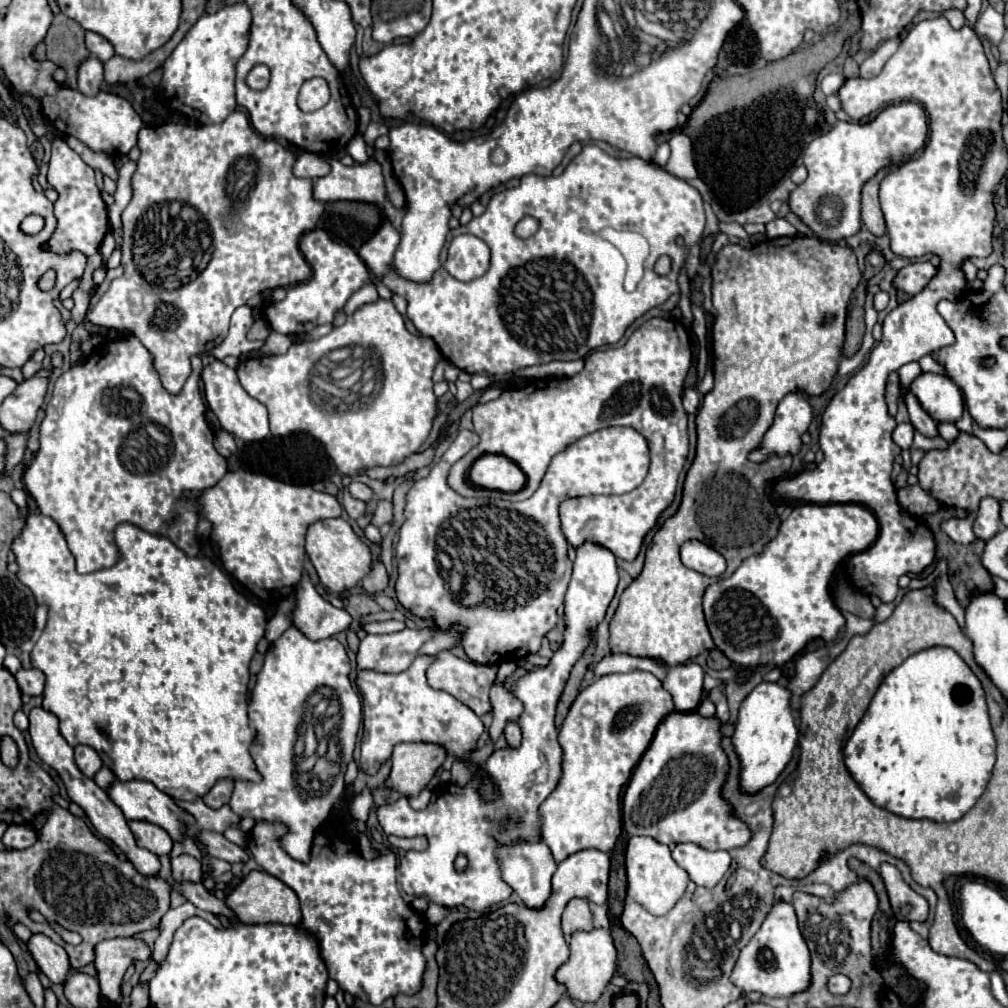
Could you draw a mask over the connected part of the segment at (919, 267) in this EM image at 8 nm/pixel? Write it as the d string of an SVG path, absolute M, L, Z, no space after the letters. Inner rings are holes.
M914 262L898 270L892 286L912 296L918 294L934 274L936 274L936 266L932 266L930 262Z

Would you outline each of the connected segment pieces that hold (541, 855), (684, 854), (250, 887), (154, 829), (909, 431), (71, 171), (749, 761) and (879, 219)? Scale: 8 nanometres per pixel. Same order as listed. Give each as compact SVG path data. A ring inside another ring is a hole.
M544 842L538 844L516 844L516 846L502 846L498 850L500 866L502 866L502 880L522 898L522 902L530 908L540 908L550 896L550 878L556 872L556 862L552 852Z
M676 844L672 858L680 868L684 868L692 882L698 886L712 888L716 886L730 866L730 854L724 850L708 852L696 844Z
M252 870L240 882L240 886L226 898L226 904L236 912L236 916L244 924L294 924L296 926L302 918L296 892L264 870Z
M128 820L128 826L140 848L146 848L146 850L154 852L156 856L170 854L174 842L164 828L150 824L150 822L140 822L140 820Z
M904 422L904 424L898 424L892 432L892 440L902 448L902 450L908 450L912 446L912 436L914 436L914 426L910 422Z
M58 138L52 142L52 156L48 162L46 178L58 192L58 200L54 202L54 216L58 226L48 240L48 250L56 256L66 256L70 252L82 252L84 256L90 256L98 252L104 234L108 232L108 214L94 180L94 170L84 164L82 158L64 140Z
M760 682L740 704L740 716L732 736L738 758L742 760L742 790L756 792L772 784L786 768L798 740L798 730L790 708L792 692L778 682Z
M882 170L880 174L876 174L876 178L868 180L862 186L862 222L878 238L886 234L886 222L884 222L884 214L882 214L880 200L878 200L878 188L880 188L880 182L884 180L884 176L886 176L886 172Z

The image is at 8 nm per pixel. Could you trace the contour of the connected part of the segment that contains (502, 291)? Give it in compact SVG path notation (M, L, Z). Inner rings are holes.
M584 146L582 152L566 166L564 174L560 174L560 176L536 176L536 174L526 174L526 176L522 176L520 186L508 188L508 190L502 190L502 192L494 194L492 200L490 200L490 204L486 206L486 212L484 212L482 216L472 218L472 222L468 222L466 226L460 226L460 228L448 232L448 238L446 238L448 242L446 242L446 246L444 246L442 252L440 252L440 260L444 260L444 262L446 262L448 244L450 244L450 240L452 240L454 236L458 236L458 234L464 234L464 232L476 234L480 240L484 240L484 242L490 246L490 250L492 250L490 270L488 270L482 278L476 278L476 280L472 280L472 282L458 282L458 280L452 278L448 272L444 272L444 268L438 268L438 270L432 274L432 278L430 278L428 282L416 284L416 282L412 282L412 280L406 280L406 278L398 276L396 270L390 270L390 286L388 286L388 288L390 288L394 294L400 294L400 296L404 296L404 298L410 302L410 310L406 312L406 316L412 320L412 324L418 328L418 332L422 332L424 336L430 336L430 338L438 344L442 356L444 356L448 362L452 362L454 366L458 366L460 370L468 372L468 374L504 376L504 374L516 372L516 370L520 370L520 368L528 368L528 366L536 366L536 364L546 364L546 362L552 362L552 360L580 360L580 358L584 358L590 350L594 350L594 348L598 348L598 346L618 342L618 340L624 336L626 328L628 328L636 318L640 318L640 316L642 316L644 312L648 312L650 308L660 306L662 302L666 302L668 296L680 292L680 290L678 290L678 284L676 284L678 270L680 270L680 266L684 264L684 260L686 260L686 256L688 256L688 252L690 252L690 246L696 244L696 242L702 238L702 230L704 230L704 222L706 222L706 218L704 218L704 206L702 206L702 204L704 204L704 202L702 202L702 196L700 196L700 192L698 192L694 186L690 186L688 182L684 182L684 180L680 180L680 178L668 174L664 168L660 168L660 166L654 164L652 160L644 160L644 158L638 158L638 156L632 156L632 158L614 158L614 156L606 154L604 150L600 150L598 146ZM524 216L536 218L536 220L540 222L540 228L538 228L538 232L536 232L534 236L530 236L530 238L526 238L526 240L518 240L518 236L514 234L514 222L518 222L518 220L524 218ZM678 236L684 238L684 242L686 242L684 246L676 246L676 238L678 238ZM602 239L603 250L590 248L590 246L588 246L588 244L595 246ZM662 254L666 254L666 256L672 258L672 272L666 274L666 276L658 276L658 274L654 274L654 270L652 270L656 258L662 256Z

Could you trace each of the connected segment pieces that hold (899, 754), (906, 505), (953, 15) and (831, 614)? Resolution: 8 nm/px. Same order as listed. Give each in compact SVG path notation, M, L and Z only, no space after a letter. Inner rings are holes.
M934 646L934 648L926 648L922 652L912 654L908 660L904 660L900 666L896 666L880 684L878 692L874 694L864 718L860 720L860 724L856 726L854 734L848 738L846 746L844 746L844 763L848 766L848 772L852 774L852 778L858 782L858 786L866 792L866 796L880 808L904 816L904 818L928 818L928 820L936 820L936 822L952 822L962 818L974 804L976 800L982 796L982 792L986 790L986 784L990 780L992 768L994 768L994 750L996 750L996 742L994 742L994 734L990 728L990 720L988 720L988 708L986 708L986 698L984 698L984 688L980 684L980 680L976 678L976 674L968 668L968 664L952 650L952 648L942 648L942 646Z
M920 484L914 486L904 486L898 490L898 504L914 516L924 516L924 514L934 514L940 504L936 502L936 498L932 498L928 492L922 490Z
M946 10L944 16L946 16L946 20L950 22L950 26L954 30L960 30L966 24L966 18L964 18L964 14L960 10Z
M800 502L764 554L746 558L730 578L706 588L706 624L716 648L740 666L736 670L738 684L744 684L756 666L786 664L816 638L836 640L844 616L834 602L830 582L836 568L850 554L866 550L876 536L878 522L866 506Z

